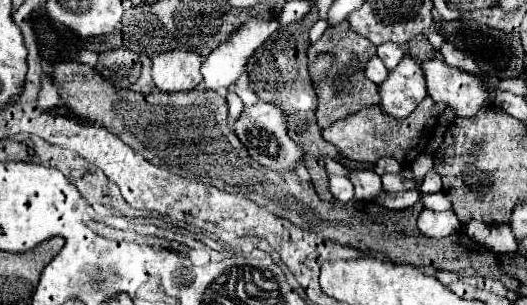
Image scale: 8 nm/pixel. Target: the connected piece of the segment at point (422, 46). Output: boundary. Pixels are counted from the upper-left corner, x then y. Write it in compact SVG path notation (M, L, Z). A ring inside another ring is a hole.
M424 34L416 36L416 40L412 40L412 44L408 44L408 48L410 48L412 58L416 58L418 62L424 62L424 60L430 60L436 56L436 50L432 48L432 44L428 42L428 38Z

